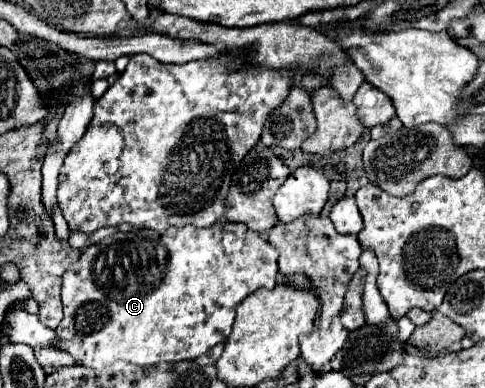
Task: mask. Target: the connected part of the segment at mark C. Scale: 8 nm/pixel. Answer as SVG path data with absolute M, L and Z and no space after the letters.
M219 221L211 227L169 227L165 231L151 231L151 229L133 229L129 233L115 233L111 237L105 237L101 243L87 247L79 261L71 265L71 269L63 275L63 287L61 287L61 301L63 301L63 321L59 323L59 327L55 329L57 337L63 339L65 343L59 345L59 349L71 353L75 357L75 361L79 365L85 367L93 367L93 369L101 369L105 365L111 365L113 361L129 361L141 367L149 367L149 365L157 365L157 363L177 363L177 361L185 361L185 359L197 359L201 353L209 351L213 345L225 341L231 333L231 325L235 319L235 307L253 291L265 287L265 289L273 289L277 285L277 249L271 247L271 243L267 243L259 233L251 231L247 225L241 223L229 223L229 221Z

